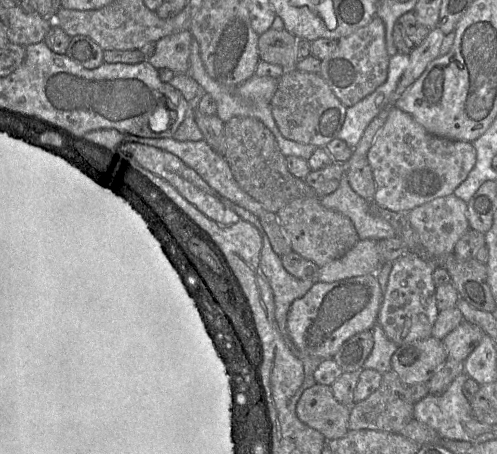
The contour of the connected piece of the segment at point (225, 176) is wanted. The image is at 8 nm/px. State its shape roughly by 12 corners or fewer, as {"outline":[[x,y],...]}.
{"outline":[[143,138],[138,143],[178,156],[212,188],[260,216],[226,159],[203,139]]}

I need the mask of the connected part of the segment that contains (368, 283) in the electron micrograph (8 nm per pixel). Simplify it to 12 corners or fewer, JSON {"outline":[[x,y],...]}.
{"outline":[[375,273],[315,282],[293,301],[294,345],[332,358],[377,323]]}

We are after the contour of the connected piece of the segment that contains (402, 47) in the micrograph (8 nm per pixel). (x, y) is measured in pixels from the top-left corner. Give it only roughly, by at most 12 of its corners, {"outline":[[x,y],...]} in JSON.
{"outline":[[413,11],[399,17],[393,42],[398,53],[410,54],[430,29]]}

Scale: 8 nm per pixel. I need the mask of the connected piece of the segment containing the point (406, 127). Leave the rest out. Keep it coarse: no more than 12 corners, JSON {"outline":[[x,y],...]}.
{"outline":[[392,107],[366,157],[373,201],[409,212],[453,194],[470,142]]}

